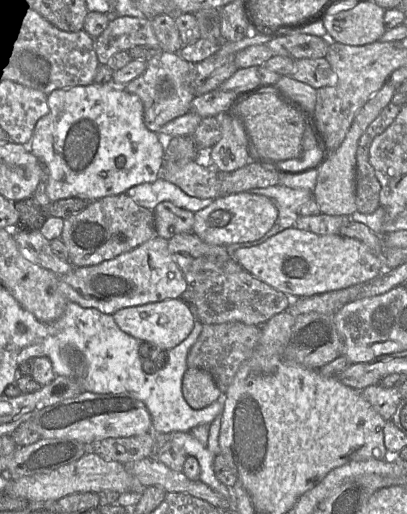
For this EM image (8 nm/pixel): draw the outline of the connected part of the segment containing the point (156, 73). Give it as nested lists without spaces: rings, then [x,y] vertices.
[[[154,52],[146,61],[144,73],[126,84],[125,90],[137,95],[143,104],[143,120],[149,131],[158,134],[165,124],[189,112],[195,98],[191,91],[191,65],[178,53]]]

